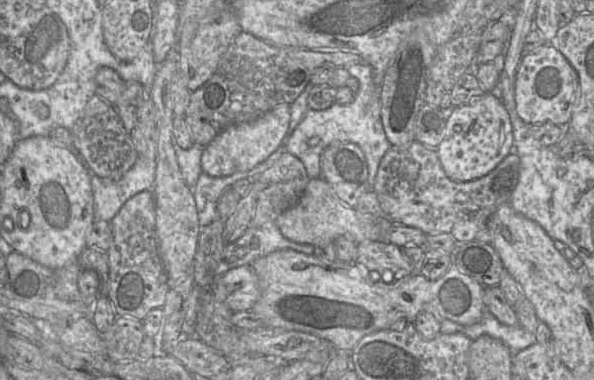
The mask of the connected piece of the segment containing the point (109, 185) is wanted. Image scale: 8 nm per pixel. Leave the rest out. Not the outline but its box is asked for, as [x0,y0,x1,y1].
[73,150,155,222]

